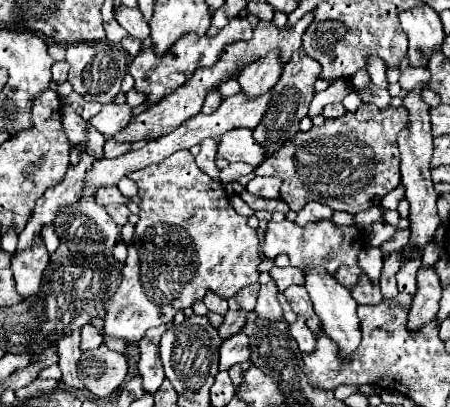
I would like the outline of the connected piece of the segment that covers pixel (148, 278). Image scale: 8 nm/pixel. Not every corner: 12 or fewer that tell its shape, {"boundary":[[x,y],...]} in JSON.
{"boundary":[[189,151],[141,211],[105,335],[137,343],[259,279],[257,229]]}

